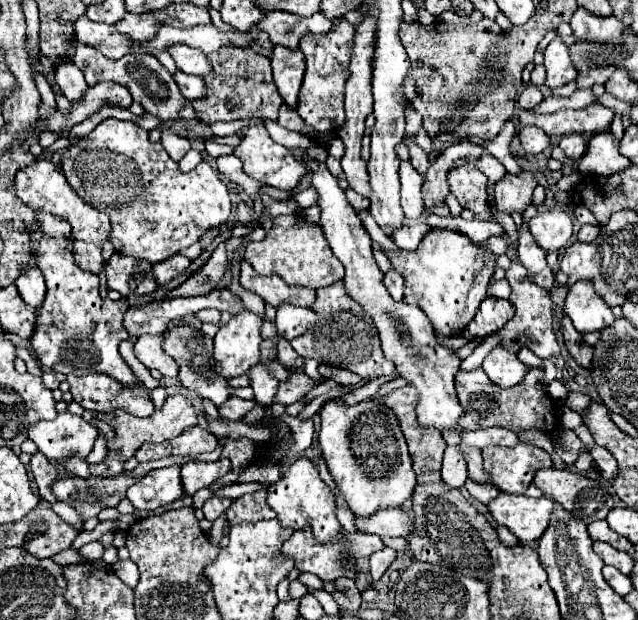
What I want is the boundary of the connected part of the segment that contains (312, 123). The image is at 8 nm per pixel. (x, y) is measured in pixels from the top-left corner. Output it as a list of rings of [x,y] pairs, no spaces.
[[[337,19],[333,29],[323,35],[305,35],[299,43],[299,49],[305,55],[305,79],[299,93],[299,107],[297,113],[305,121],[307,127],[315,131],[335,131],[345,123],[345,83],[349,79],[349,61],[353,51],[353,39],[355,39],[355,27],[347,19]]]

